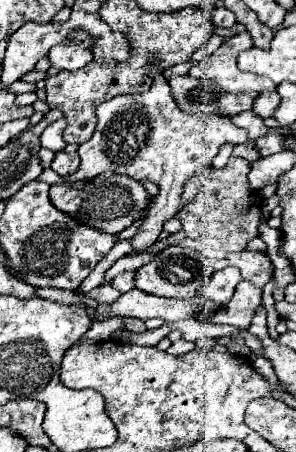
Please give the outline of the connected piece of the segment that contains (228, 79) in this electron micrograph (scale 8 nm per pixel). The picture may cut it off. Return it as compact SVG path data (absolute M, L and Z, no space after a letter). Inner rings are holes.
M248 32L236 34L232 38L232 44L224 42L214 54L198 62L190 70L190 74L204 76L204 80L216 80L216 84L224 88L226 92L264 92L264 90L272 92L276 90L276 84L272 84L272 80L264 76L240 72L236 64L236 56L248 48L252 48L252 38L248 36Z

